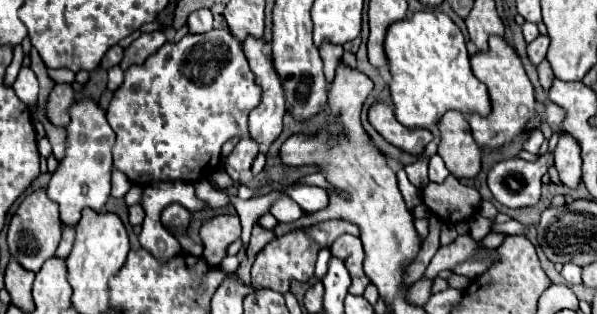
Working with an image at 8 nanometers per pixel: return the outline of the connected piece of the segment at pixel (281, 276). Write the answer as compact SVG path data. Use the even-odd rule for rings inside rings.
M293 230L281 238L273 238L255 258L251 278L253 278L253 288L271 288L281 294L290 292L291 280L297 282L307 282L313 276L317 254L321 246L307 236L305 230Z

